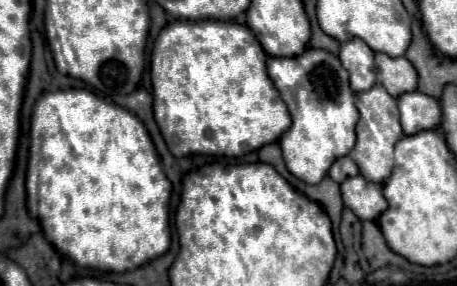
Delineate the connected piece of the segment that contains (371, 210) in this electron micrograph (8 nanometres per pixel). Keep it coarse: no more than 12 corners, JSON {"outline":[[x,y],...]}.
{"outline":[[361,174],[341,184],[343,204],[361,220],[387,210],[381,186]]}

